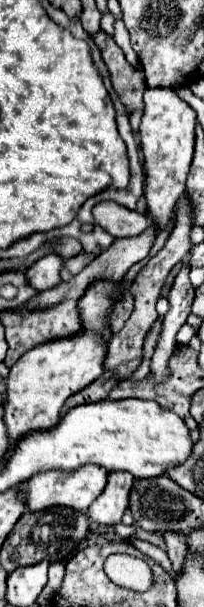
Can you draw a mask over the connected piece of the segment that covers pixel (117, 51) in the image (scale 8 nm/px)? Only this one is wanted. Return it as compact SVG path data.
M102 29L92 35L96 45L102 51L104 63L108 65L110 77L112 77L112 85L120 97L120 101L126 105L128 111L136 111L142 109L142 93L146 89L144 83L144 73L136 71L124 57L122 49L114 43L114 39L110 35L106 35Z

